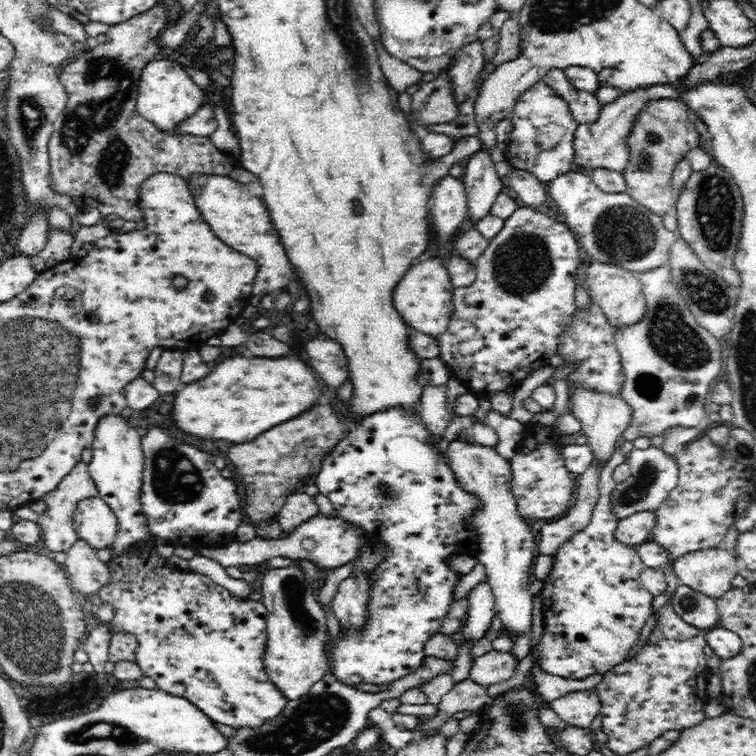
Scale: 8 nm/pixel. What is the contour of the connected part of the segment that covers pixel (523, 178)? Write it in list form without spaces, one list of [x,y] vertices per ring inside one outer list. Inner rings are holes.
[[[512,167],[509,176],[509,188],[517,202],[533,208],[549,203],[548,184],[538,180],[531,172]]]

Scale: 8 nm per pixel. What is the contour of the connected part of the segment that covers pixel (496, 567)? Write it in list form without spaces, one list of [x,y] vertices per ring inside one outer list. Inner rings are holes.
[[[459,436],[449,442],[445,456],[449,460],[449,465],[456,476],[460,487],[469,494],[479,496],[481,510],[475,513],[473,524],[480,534],[479,548],[475,558],[485,566],[487,582],[491,586],[494,596],[495,611],[502,621],[502,631],[512,633],[517,638],[524,633],[530,634],[532,627],[532,616],[534,616],[534,600],[528,587],[533,580],[533,568],[537,555],[537,533],[526,522],[526,519],[518,511],[517,501],[512,494],[512,469],[510,459],[506,459],[496,451],[495,447],[482,446],[473,441],[468,443],[465,436]]]

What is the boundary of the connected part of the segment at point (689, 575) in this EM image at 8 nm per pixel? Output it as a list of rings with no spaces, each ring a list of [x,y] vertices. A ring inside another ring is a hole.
[[[721,546],[709,550],[688,552],[685,556],[676,558],[672,564],[680,584],[689,586],[713,599],[720,598],[732,588],[730,584],[738,574],[740,566],[741,561],[736,558],[735,553],[723,549]]]

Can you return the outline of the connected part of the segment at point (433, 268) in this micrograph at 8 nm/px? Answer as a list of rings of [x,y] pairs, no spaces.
[[[437,258],[427,259],[412,265],[394,287],[393,305],[408,327],[422,334],[439,337],[446,332],[451,319],[454,308],[452,300],[454,288],[446,265]]]

